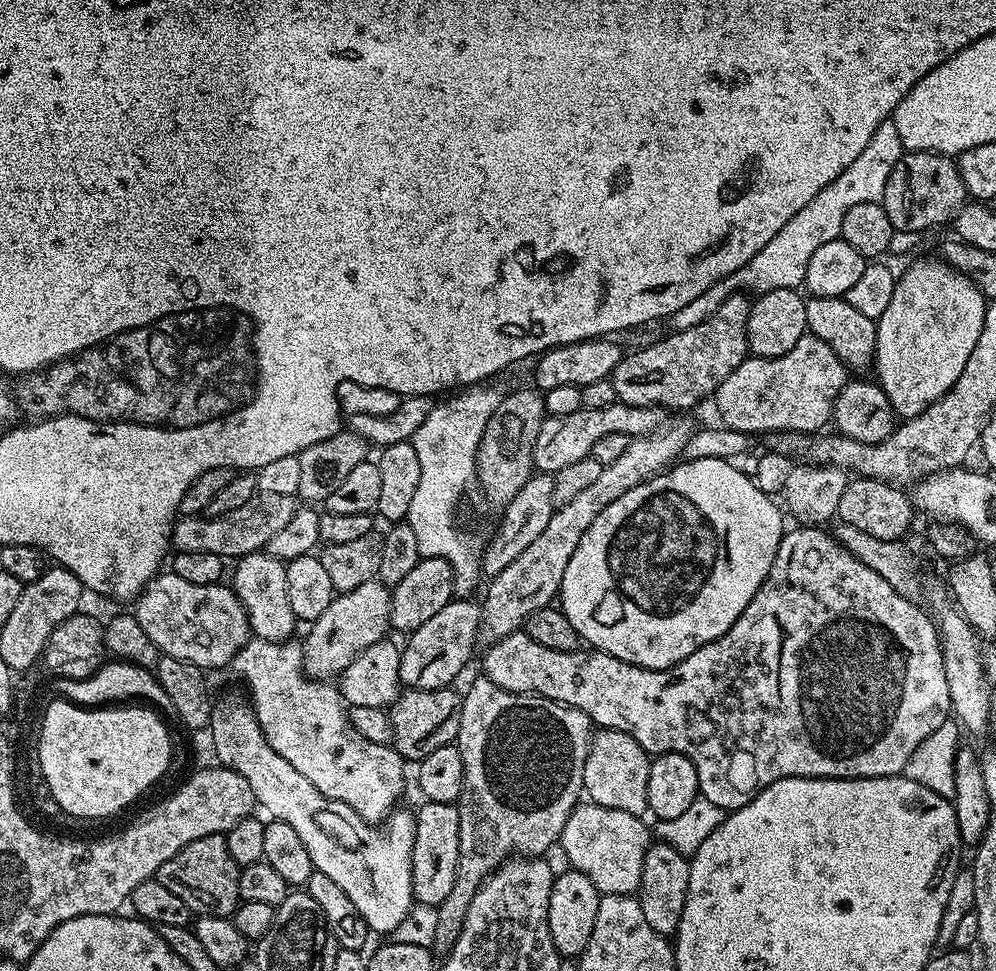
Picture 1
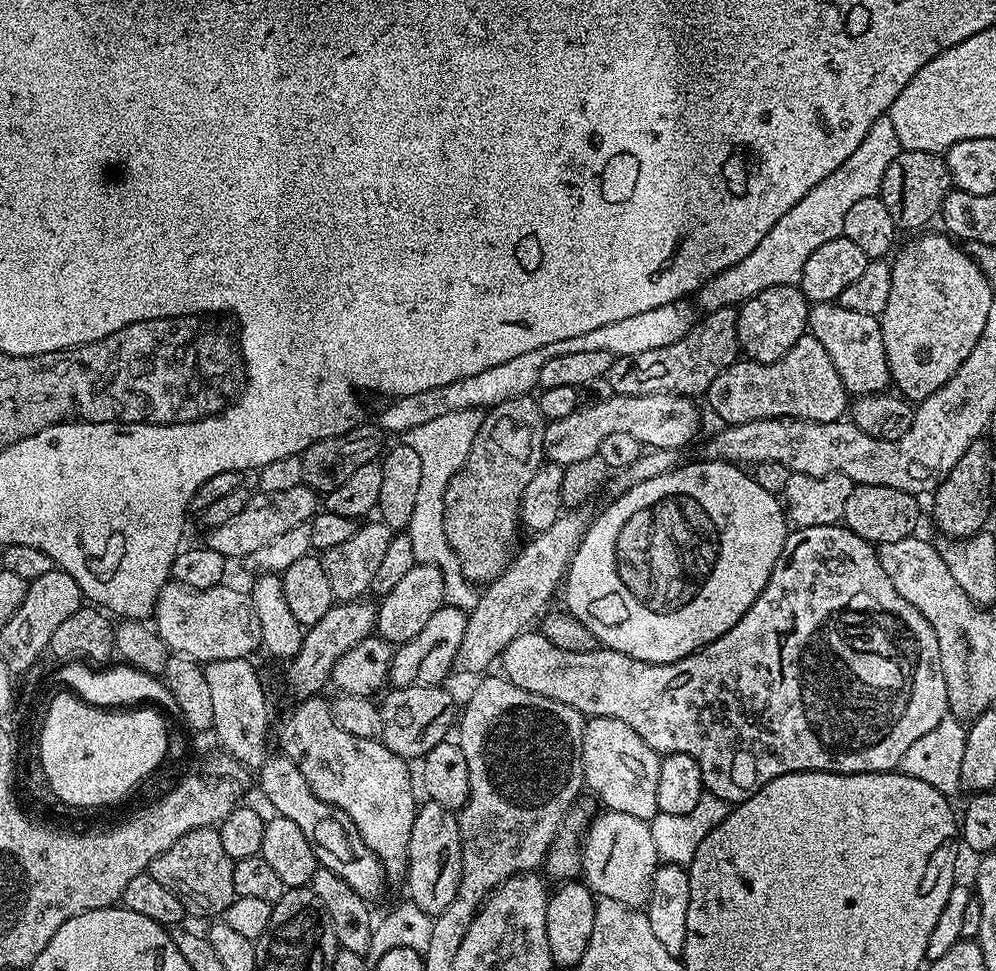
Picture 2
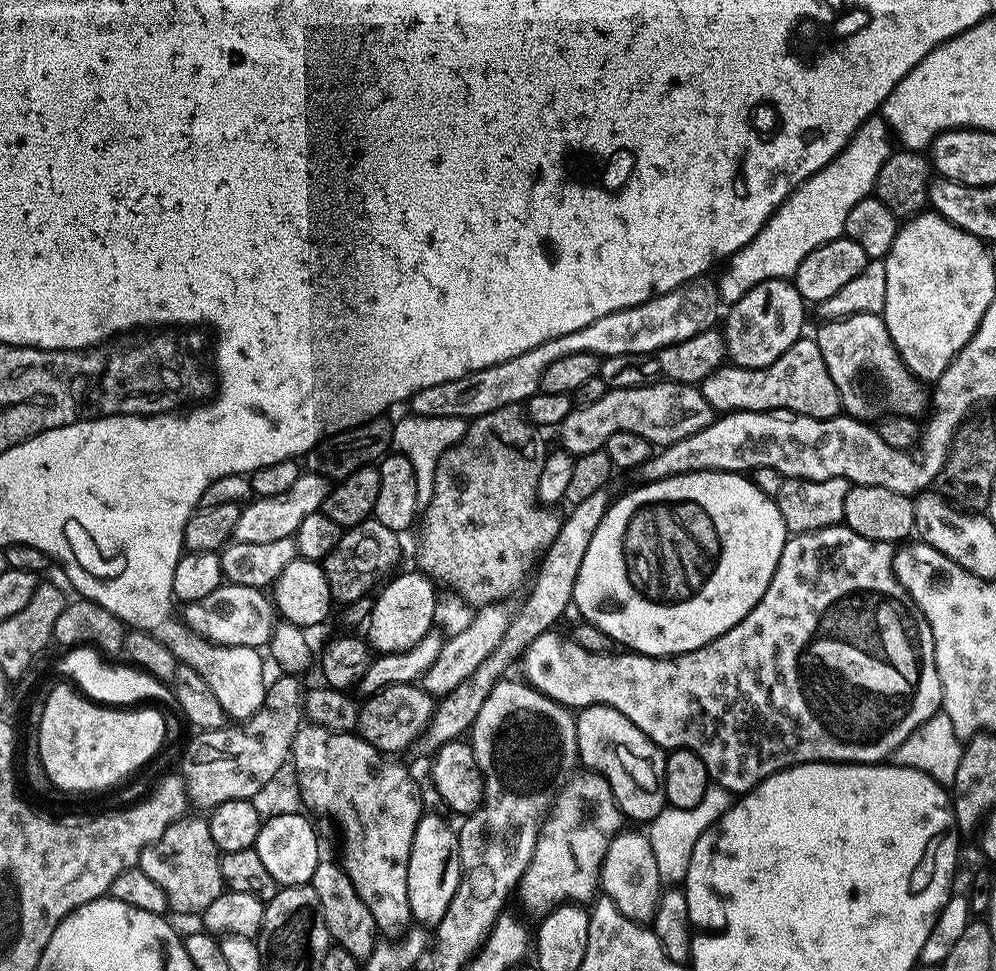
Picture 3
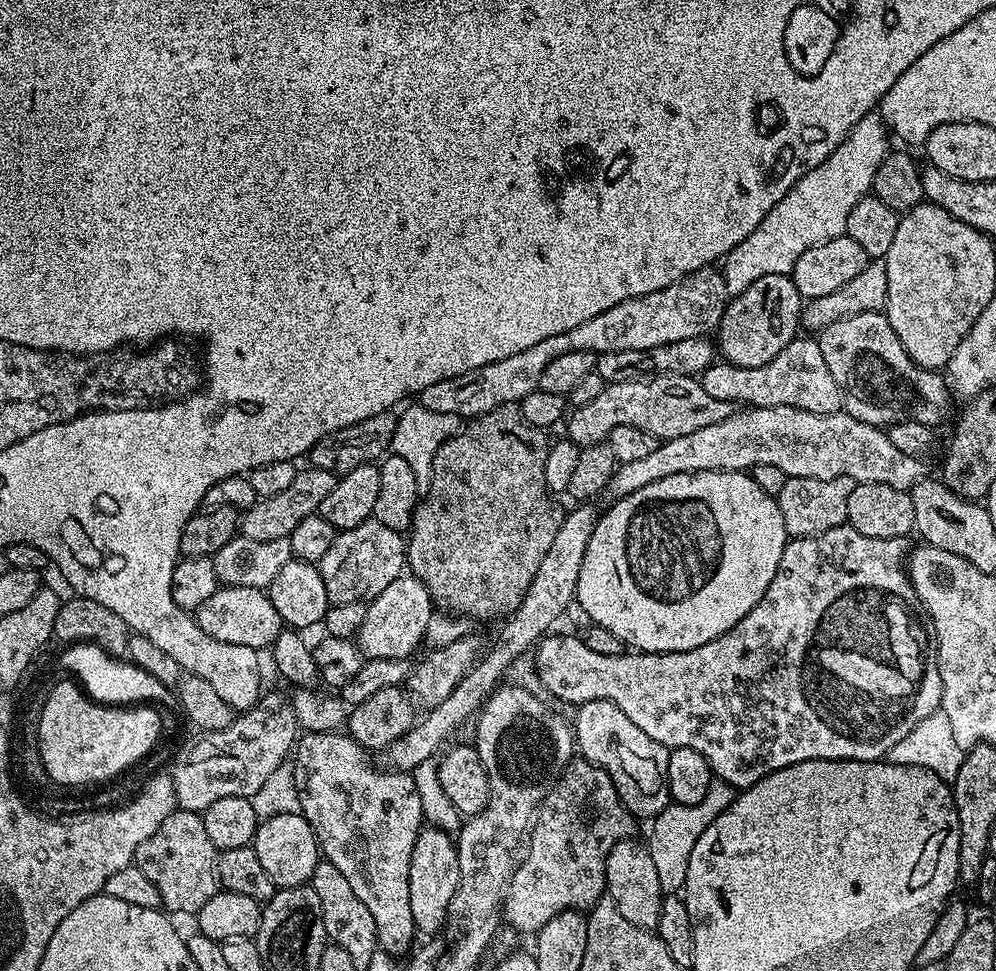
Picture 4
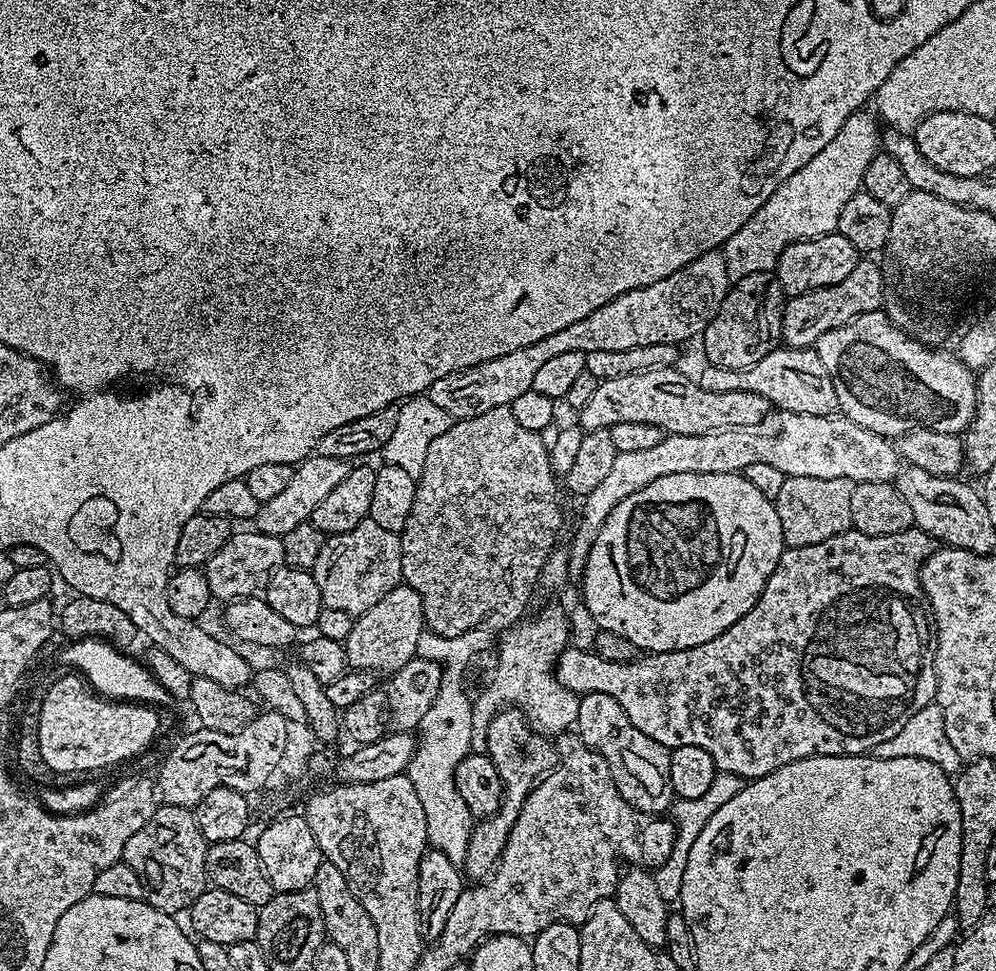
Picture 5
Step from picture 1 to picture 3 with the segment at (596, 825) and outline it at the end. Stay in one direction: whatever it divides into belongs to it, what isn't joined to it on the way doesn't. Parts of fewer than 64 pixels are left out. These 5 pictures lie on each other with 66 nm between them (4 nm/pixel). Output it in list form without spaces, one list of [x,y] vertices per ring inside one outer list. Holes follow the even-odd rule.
[[[643,831],[620,832],[612,841],[607,841],[600,862],[599,891],[626,914],[626,918],[641,922],[651,921],[660,901],[662,881],[658,874],[658,866],[654,863],[654,850],[650,850],[650,842]]]

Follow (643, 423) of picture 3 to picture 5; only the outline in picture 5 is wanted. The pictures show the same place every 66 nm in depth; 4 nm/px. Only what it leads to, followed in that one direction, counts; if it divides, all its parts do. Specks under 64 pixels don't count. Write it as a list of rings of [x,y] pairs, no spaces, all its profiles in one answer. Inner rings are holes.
[[[665,366],[602,380],[590,402],[578,410],[580,427],[585,432],[593,432],[599,428],[613,428],[618,422],[650,422],[670,436],[706,434],[716,428],[756,424],[770,411],[768,400],[758,394],[742,390],[730,390],[730,394],[710,394],[710,390],[702,390],[693,377],[691,380],[676,370],[675,367]]]

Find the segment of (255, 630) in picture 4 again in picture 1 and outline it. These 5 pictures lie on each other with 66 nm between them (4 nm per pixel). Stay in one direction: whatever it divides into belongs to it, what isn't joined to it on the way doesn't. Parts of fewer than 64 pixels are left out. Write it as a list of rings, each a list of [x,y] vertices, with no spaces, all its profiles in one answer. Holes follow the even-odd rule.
[[[170,570],[161,571],[148,583],[134,601],[134,615],[147,637],[154,642],[160,654],[173,656],[179,660],[188,660],[194,666],[205,670],[231,665],[232,659],[242,650],[242,646],[250,638],[248,615],[242,602],[236,597],[231,587],[223,583],[194,586],[190,582],[178,578]]]

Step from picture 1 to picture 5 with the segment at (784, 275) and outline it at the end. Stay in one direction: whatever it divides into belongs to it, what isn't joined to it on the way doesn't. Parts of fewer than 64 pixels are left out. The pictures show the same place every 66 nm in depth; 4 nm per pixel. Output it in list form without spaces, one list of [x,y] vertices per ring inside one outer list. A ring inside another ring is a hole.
[[[861,110],[851,115],[824,149],[783,180],[778,190],[744,223],[742,230],[724,243],[722,251],[729,281],[746,278],[746,274],[772,272],[786,246],[836,231],[842,206],[861,189],[865,170],[880,150],[877,121],[866,113]]]

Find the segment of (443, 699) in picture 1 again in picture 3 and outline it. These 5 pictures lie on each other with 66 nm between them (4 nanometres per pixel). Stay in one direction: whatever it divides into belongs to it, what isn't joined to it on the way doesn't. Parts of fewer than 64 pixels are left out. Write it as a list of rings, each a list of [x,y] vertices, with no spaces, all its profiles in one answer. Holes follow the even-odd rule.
[[[419,683],[386,686],[359,705],[358,735],[385,754],[400,754],[415,745],[436,715],[437,701]]]

